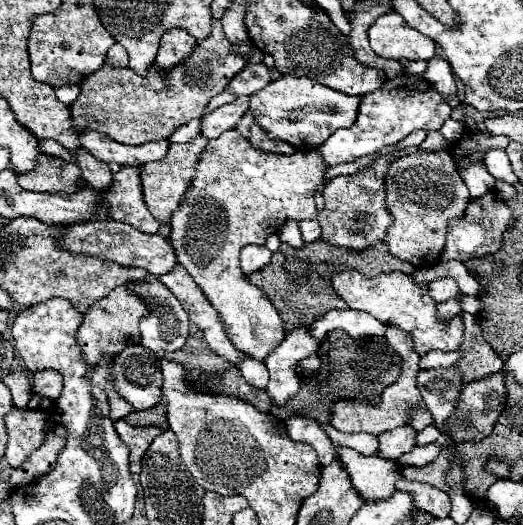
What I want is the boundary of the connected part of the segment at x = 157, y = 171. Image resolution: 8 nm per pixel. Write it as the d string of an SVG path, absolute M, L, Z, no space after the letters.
M200 133L198 137L194 137L188 143L172 143L168 157L164 157L162 161L154 161L154 163L146 163L140 171L140 181L142 181L142 195L144 201L150 209L150 213L156 217L156 221L160 225L170 225L170 219L174 215L174 211L180 209L180 203L184 199L184 195L188 193L192 179L196 175L196 165L200 161L200 153L208 147L208 139Z

